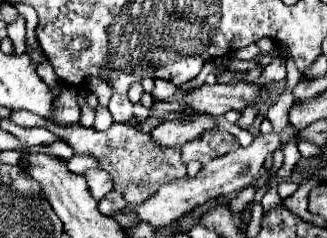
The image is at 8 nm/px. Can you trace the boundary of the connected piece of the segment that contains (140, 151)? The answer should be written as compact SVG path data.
M54 124L48 130L54 132L58 136L58 140L66 142L74 150L74 154L90 154L90 156L94 156L98 160L100 168L106 170L112 176L114 190L120 192L128 204L142 204L142 200L146 200L146 196L152 196L162 184L186 176L186 164L180 160L180 148L178 146L162 146L162 144L154 142L150 134L144 134L144 132L140 132L140 130L132 128L132 126L112 124L108 130L98 132L94 128L84 128L80 124L70 124L70 126L56 126Z

